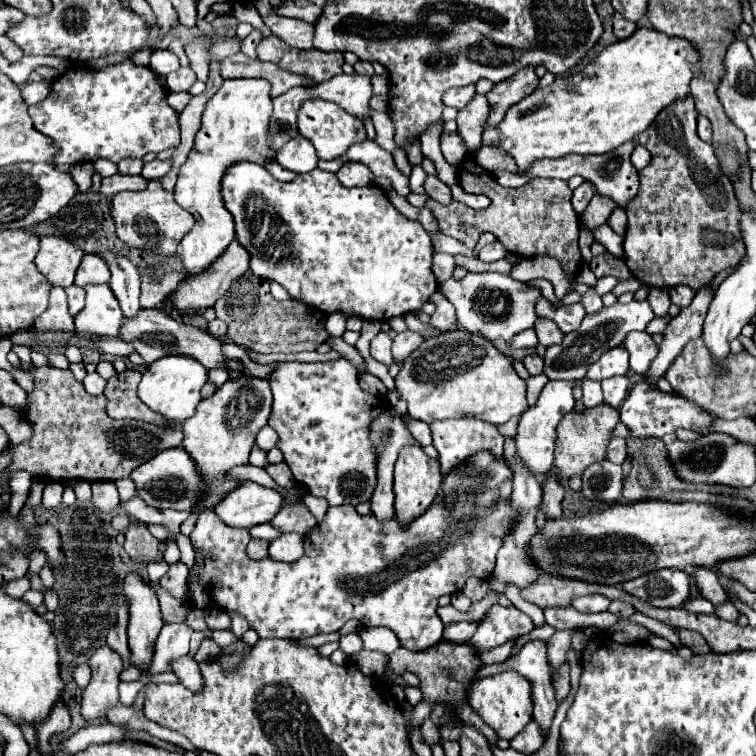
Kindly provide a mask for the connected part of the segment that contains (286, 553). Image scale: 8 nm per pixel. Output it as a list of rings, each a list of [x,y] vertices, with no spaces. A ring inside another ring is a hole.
[[[282,534],[270,542],[270,558],[282,562],[294,562],[304,554],[304,538],[300,534]]]

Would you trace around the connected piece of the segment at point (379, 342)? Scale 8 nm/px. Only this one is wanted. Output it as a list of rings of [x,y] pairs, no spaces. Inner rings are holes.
[[[380,332],[372,342],[370,342],[370,354],[376,362],[384,366],[392,366],[392,338],[386,332]]]

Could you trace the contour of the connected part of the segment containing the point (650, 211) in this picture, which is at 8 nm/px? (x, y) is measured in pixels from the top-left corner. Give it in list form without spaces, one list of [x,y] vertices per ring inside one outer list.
[[[692,98],[676,100],[676,104],[670,104],[660,112],[660,116],[656,116],[656,120],[638,136],[638,144],[652,154],[652,160],[640,172],[640,190],[626,208],[628,226],[624,234],[624,258],[632,276],[646,286],[672,288],[686,284],[692,290],[698,290],[718,272],[738,266],[744,258],[744,244],[738,228],[740,208],[736,204],[732,182],[720,172],[712,144],[698,138],[696,118],[698,112]]]

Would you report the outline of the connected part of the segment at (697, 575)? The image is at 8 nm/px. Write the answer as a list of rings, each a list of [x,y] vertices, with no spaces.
[[[694,568],[694,580],[702,588],[700,590],[702,596],[706,600],[710,600],[714,606],[720,606],[720,604],[724,604],[728,600],[728,596],[726,596],[724,588],[720,586],[718,576],[716,576],[714,570],[710,570],[710,568]]]

